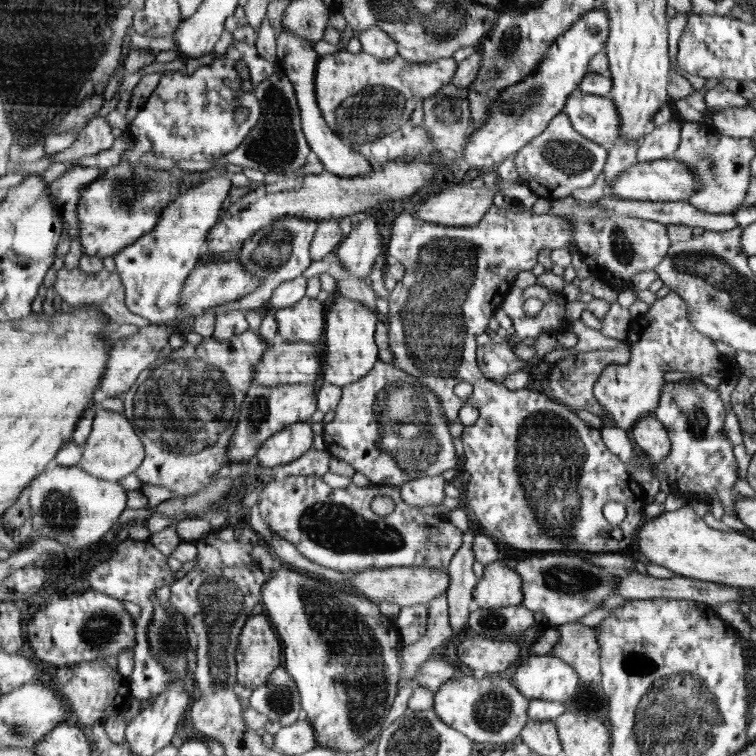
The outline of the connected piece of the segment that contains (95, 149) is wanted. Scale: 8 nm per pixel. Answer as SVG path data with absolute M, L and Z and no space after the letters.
M96 116L80 131L70 148L66 147L61 153L52 155L50 165L92 156L114 146L114 140L108 120L104 116Z

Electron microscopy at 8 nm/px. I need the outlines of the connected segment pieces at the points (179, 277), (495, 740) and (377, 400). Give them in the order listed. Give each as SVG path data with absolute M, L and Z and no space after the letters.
M208 177L190 190L180 192L160 213L158 226L136 240L134 245L113 256L119 279L126 289L127 307L152 323L175 323L180 293L198 258L206 253L210 228L218 222L224 198L230 190L230 178Z
M491 673L490 675L457 675L456 677L446 681L434 695L434 710L436 716L440 717L446 724L452 728L459 729L464 736L475 741L478 746L492 745L510 745L522 734L523 728L530 719L527 716L530 701L516 686L512 680L501 677L500 673Z
M378 360L362 379L342 388L343 394L335 408L334 419L328 424L323 423L324 450L330 456L350 464L357 472L368 477L372 485L390 485L394 488L400 488L410 480L434 477L454 469L458 458L454 454L448 420L446 416L442 418L442 404L438 396L430 388L426 388L416 376L396 368L392 363Z

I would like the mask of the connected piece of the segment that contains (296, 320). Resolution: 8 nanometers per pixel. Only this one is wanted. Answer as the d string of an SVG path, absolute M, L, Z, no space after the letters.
M302 296L294 304L273 310L279 342L308 342L316 346L325 331L325 310L317 298Z

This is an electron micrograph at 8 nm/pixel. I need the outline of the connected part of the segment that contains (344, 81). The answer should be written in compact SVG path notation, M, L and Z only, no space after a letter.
M339 51L320 56L316 64L316 100L327 126L348 144L354 138L376 140L402 126L414 110L414 102L429 98L444 84L452 82L458 66L451 57L435 63L414 63L399 55L391 60L379 60L362 51L359 54Z

